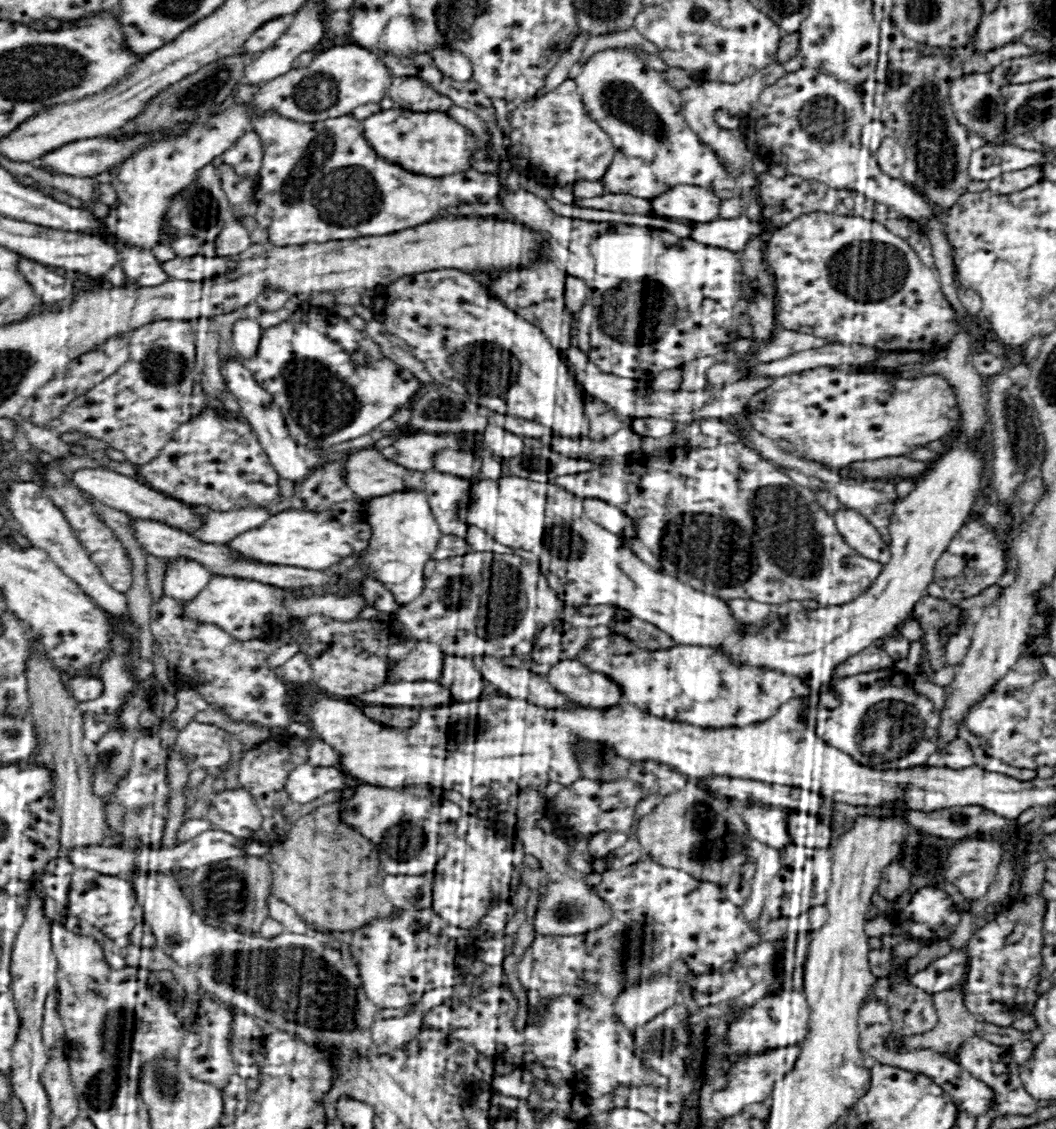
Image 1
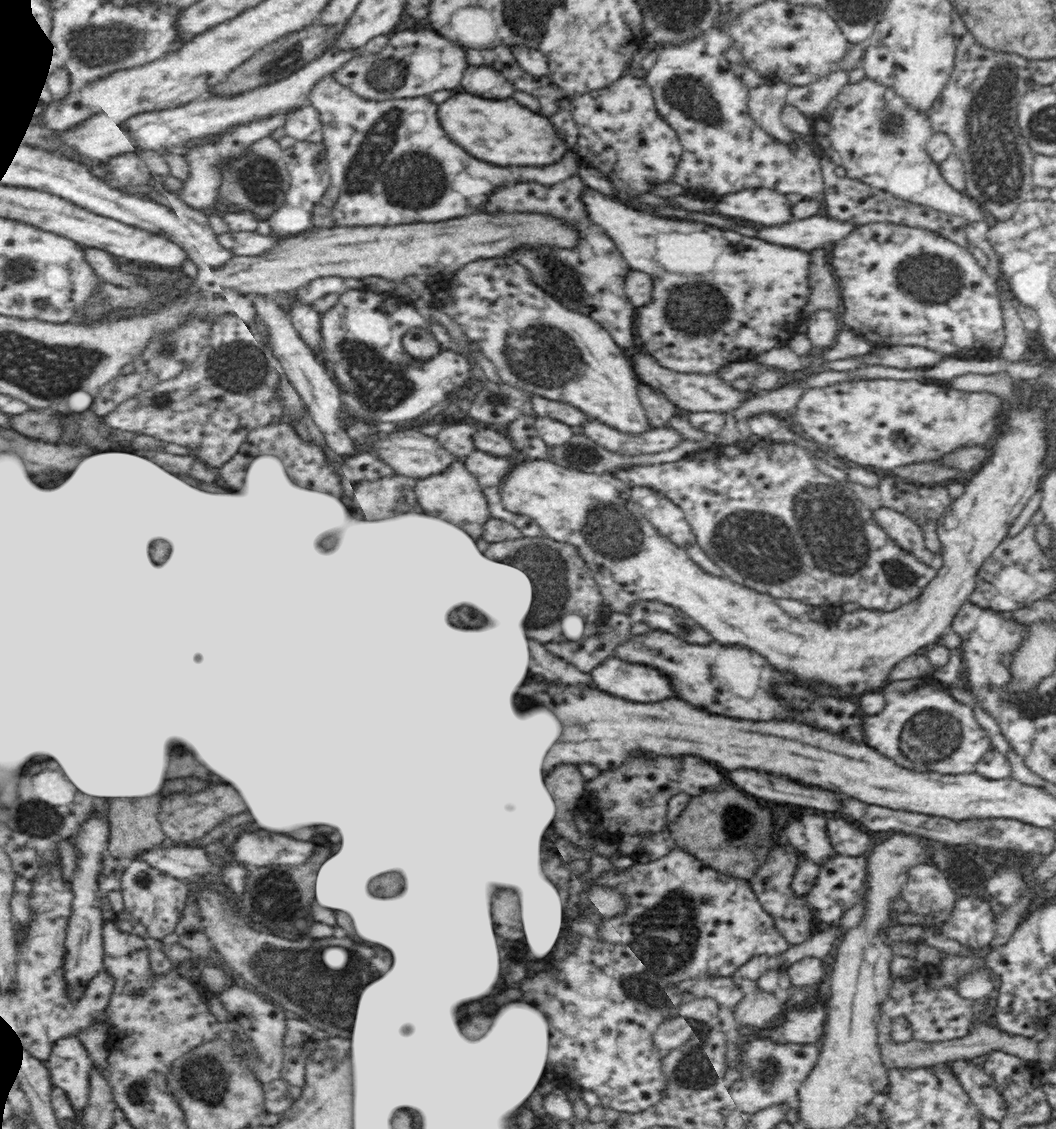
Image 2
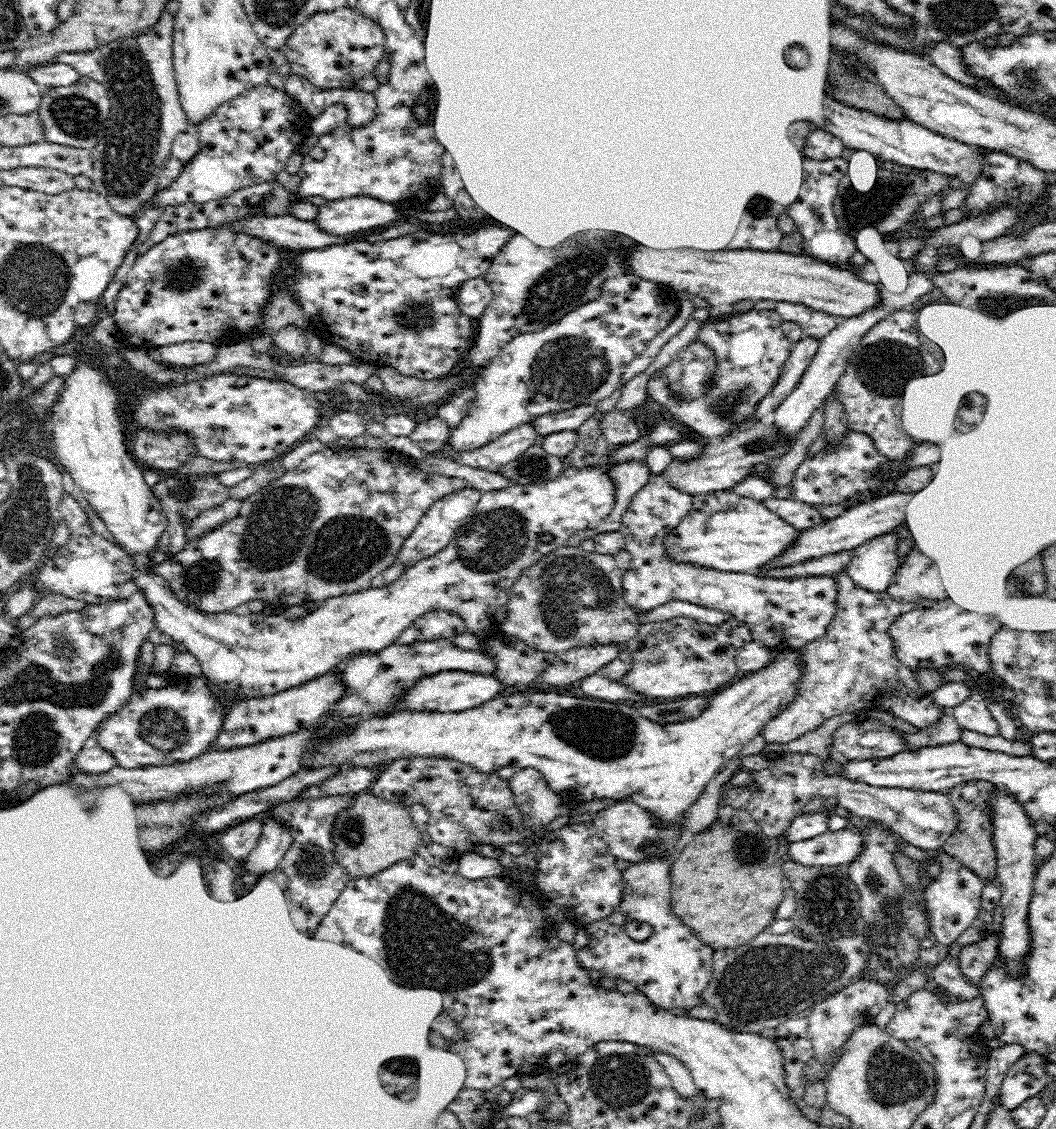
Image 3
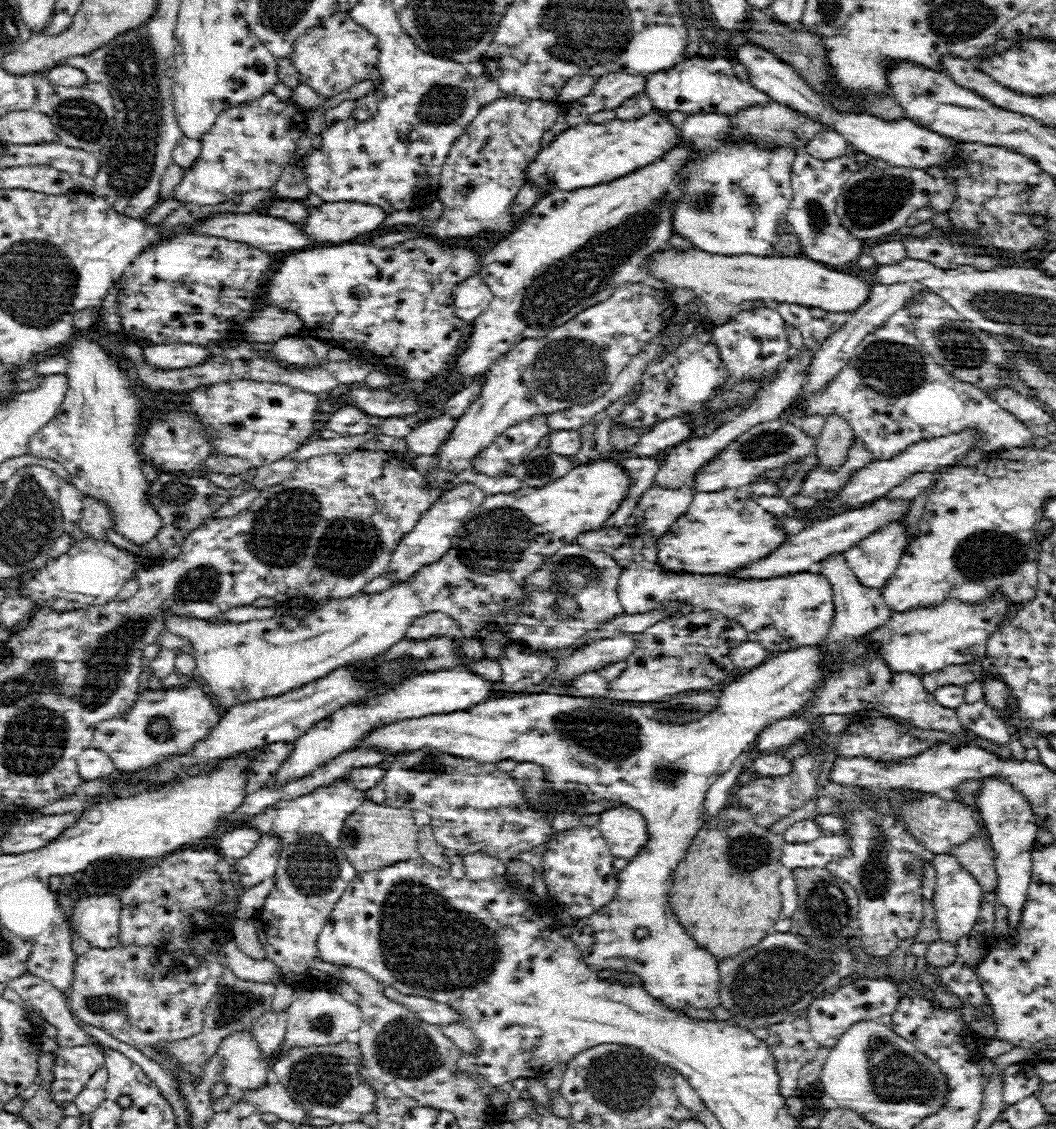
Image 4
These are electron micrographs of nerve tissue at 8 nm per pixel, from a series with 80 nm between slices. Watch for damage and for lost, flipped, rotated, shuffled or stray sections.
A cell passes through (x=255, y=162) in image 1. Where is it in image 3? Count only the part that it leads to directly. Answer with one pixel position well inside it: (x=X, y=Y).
(x=819, y=145)

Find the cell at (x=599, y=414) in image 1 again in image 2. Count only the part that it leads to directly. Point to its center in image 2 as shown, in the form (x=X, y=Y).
(x=659, y=409)

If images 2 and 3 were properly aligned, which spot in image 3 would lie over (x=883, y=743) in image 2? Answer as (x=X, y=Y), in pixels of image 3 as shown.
(x=211, y=739)

